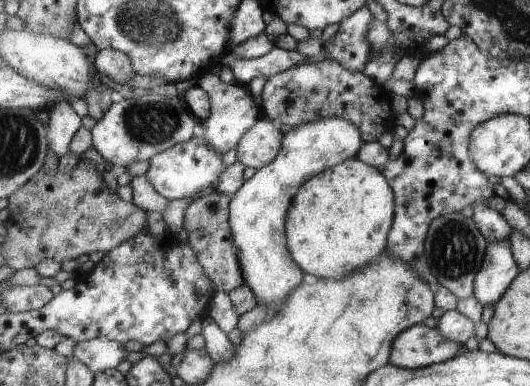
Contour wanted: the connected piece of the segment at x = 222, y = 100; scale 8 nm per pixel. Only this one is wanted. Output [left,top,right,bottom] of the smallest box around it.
[198,73,263,152]

